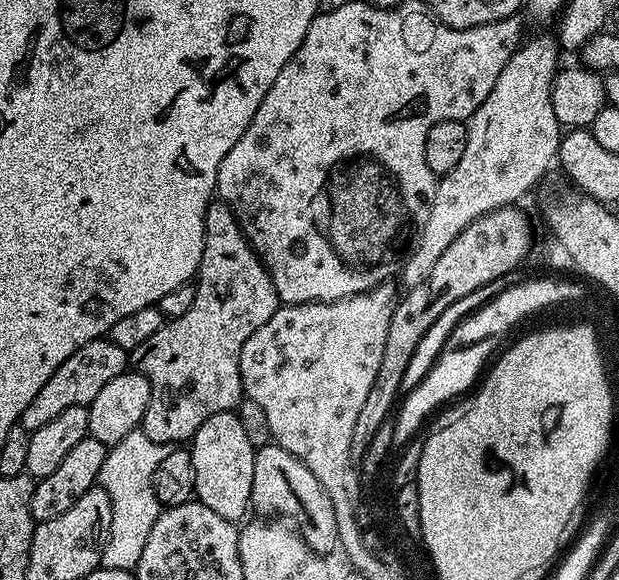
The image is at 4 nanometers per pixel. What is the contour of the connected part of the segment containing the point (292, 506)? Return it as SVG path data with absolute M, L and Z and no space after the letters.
M276 443L267 444L255 452L255 479L251 491L251 505L254 510L258 509L261 512L258 514L261 515L284 515L289 518L305 512L313 524L303 529L306 543L322 555L329 555L332 549L338 548L335 507L331 507L331 499L327 499L319 479L311 475L309 468L299 459L295 459L291 451L283 451L283 447Z

